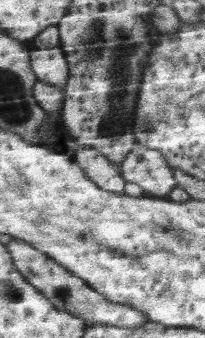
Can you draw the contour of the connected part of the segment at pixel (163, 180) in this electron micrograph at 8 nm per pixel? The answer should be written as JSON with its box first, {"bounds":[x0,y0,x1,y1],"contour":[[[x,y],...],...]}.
{"bounds":[121,142,179,198],"contour":[[[140,142],[133,153],[121,164],[122,175],[132,183],[139,184],[145,195],[168,198],[179,187],[175,168],[162,151],[146,147]]]}

